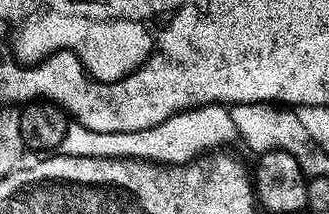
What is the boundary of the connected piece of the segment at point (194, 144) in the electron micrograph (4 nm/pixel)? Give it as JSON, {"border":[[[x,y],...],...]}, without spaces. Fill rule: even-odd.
{"border":[[[213,105],[211,107],[195,107],[189,111],[180,111],[174,117],[170,117],[154,125],[150,129],[138,129],[134,133],[94,133],[94,129],[86,129],[82,124],[75,121],[69,122],[64,138],[58,151],[62,155],[82,155],[92,157],[124,158],[124,159],[147,159],[149,161],[166,163],[188,163],[201,156],[207,147],[220,143],[223,139],[237,138],[234,129],[234,121],[230,117],[228,107],[224,105]]]}

